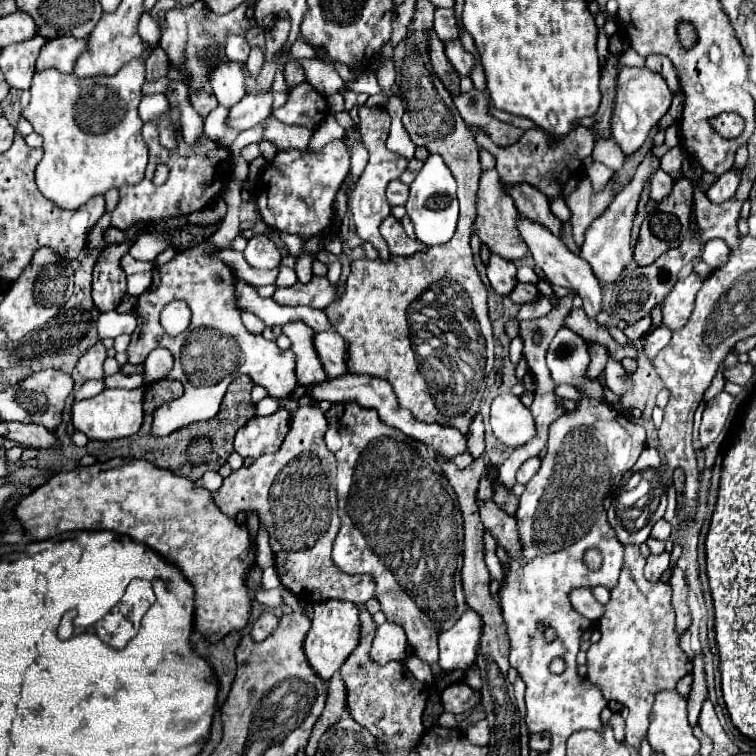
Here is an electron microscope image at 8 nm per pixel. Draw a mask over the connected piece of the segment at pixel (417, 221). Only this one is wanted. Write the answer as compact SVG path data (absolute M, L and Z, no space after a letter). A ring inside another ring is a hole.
M432 154L416 180L410 184L410 198L406 202L406 212L410 220L414 222L414 232L420 242L426 246L438 246L446 244L454 230L456 230L456 220L458 220L458 198L456 198L456 180L450 172L450 168L444 164L442 156Z

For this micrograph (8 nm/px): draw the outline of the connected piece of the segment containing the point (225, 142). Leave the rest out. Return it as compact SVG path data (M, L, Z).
M218 106L204 119L203 129L204 134L210 136L214 142L230 148L230 144L236 140L238 132L226 124L226 116L228 116L228 108Z

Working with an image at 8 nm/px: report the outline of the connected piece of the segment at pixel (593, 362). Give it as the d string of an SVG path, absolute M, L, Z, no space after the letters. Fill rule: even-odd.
M588 342L588 352L590 352L590 366L586 370L586 378L588 380L598 380L598 376L602 374L602 368L606 366L606 348L604 346L596 346L594 342Z

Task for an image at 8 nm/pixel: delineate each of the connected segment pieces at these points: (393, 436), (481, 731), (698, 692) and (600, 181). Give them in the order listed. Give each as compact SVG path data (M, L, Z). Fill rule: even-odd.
M358 402L344 404L344 416L340 420L340 436L342 436L342 448L334 456L336 456L336 462L338 462L338 476L336 476L336 482L338 484L336 484L336 488L338 488L338 510L340 510L342 526L340 526L340 532L338 532L336 542L334 542L334 548L332 548L332 560L334 560L334 564L342 572L347 574L369 573L370 576L374 576L374 582L378 586L376 600L380 602L380 608L382 608L386 620L388 622L394 622L394 624L400 624L404 628L404 634L406 634L408 644L414 648L414 654L420 660L432 664L432 662L438 660L438 632L440 630L448 630L464 614L464 610L466 610L464 590L462 590L462 576L460 576L460 572L462 572L464 524L462 524L462 514L460 514L460 508L458 508L454 490L450 488L446 476L442 474L442 470L440 470L440 466L436 462L434 452L430 452L422 442L418 442L414 438L408 438L400 430L386 426L378 418L378 412L374 412L374 408L364 408Z
M480 720L476 724L470 724L466 728L466 738L472 742L472 744L478 744L478 746L486 746L488 744L488 738L490 738L490 726L486 724L486 720Z
M696 654L696 658L692 660L694 664L694 684L692 684L692 692L688 696L688 720L692 726L698 726L698 716L702 710L702 704L708 698L708 690L706 690L706 676L704 676L704 662L702 662L702 654Z
M590 162L588 168L586 168L586 174L588 174L588 178L592 180L594 190L598 192L598 190L602 190L602 188L608 184L608 180L612 178L614 172L612 172L608 166L600 164L600 162Z

